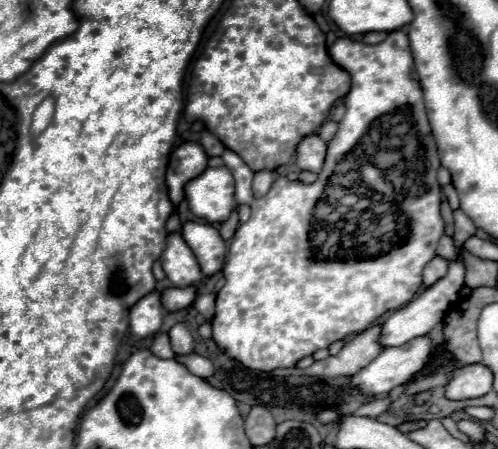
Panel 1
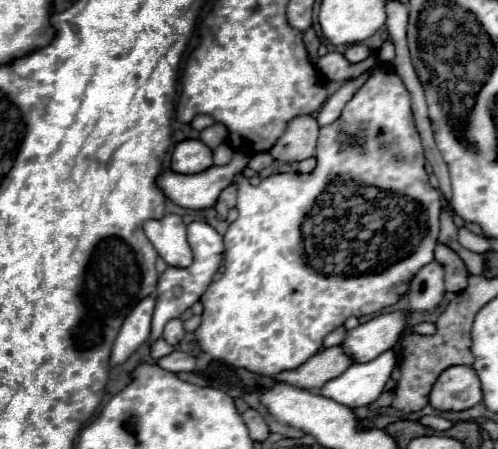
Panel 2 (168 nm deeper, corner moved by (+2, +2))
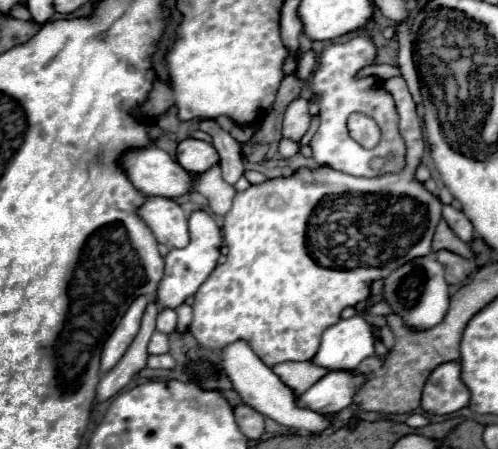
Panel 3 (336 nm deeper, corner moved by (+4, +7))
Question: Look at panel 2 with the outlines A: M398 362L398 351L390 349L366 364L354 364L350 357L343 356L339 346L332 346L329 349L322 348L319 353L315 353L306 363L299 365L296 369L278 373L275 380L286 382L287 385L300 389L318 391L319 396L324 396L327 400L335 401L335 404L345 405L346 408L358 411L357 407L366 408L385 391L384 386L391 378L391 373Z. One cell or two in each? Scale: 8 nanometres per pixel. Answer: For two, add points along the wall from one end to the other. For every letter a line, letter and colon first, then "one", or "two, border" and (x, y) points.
A: two, border (352, 361), (339, 375), (330, 378), (318, 391)

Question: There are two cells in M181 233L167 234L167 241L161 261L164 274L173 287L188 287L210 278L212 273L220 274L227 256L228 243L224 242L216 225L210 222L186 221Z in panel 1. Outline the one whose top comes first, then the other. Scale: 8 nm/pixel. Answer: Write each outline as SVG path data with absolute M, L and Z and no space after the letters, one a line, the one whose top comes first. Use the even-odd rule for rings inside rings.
M186 221L181 227L181 235L194 253L204 275L210 278L212 273L220 274L228 243L222 239L218 227L205 221Z
M181 233L167 234L166 246L159 261L173 287L184 288L207 279Z

